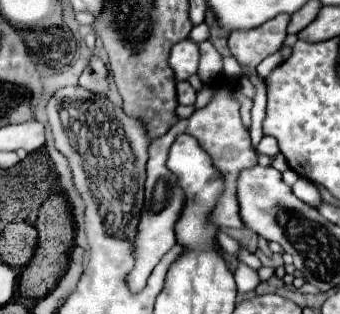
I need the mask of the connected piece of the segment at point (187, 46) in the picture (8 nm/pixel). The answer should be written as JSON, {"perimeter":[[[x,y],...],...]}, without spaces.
{"perimeter":[[[191,39],[179,41],[171,49],[169,67],[173,69],[177,81],[189,79],[197,71],[197,61],[199,61],[199,49],[197,49],[197,43],[193,43]]]}

